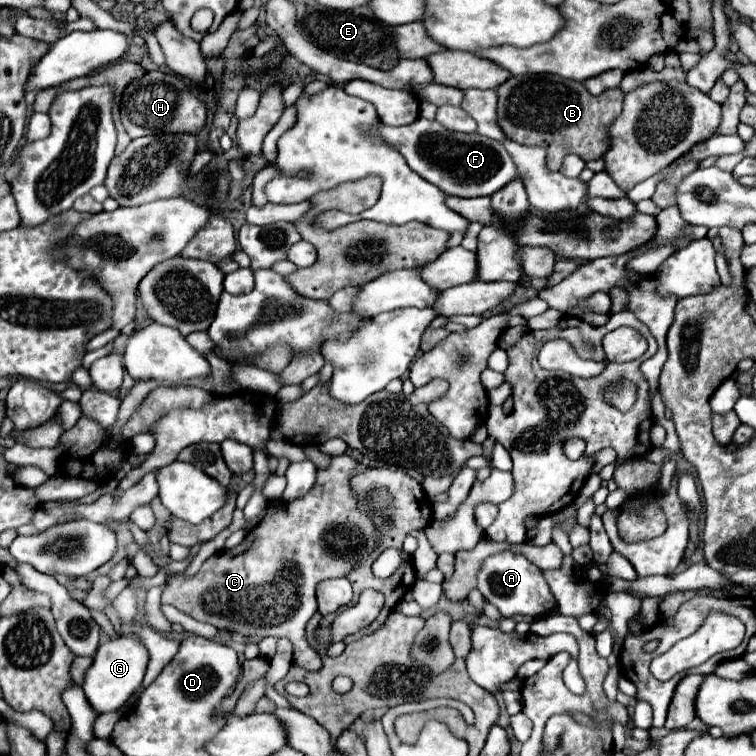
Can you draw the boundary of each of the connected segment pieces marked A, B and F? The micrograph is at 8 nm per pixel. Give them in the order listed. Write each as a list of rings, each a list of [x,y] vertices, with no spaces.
[[[501,551],[483,561],[477,573],[477,589],[489,599],[505,617],[521,615],[521,617],[547,617],[557,605],[555,597],[537,565],[533,565],[525,555],[513,551]]]
[[[523,75],[511,77],[503,85],[497,87],[499,103],[497,103],[497,123],[503,133],[521,145],[539,145],[547,149],[547,167],[551,171],[559,171],[561,161],[569,153],[577,153],[581,159],[591,161],[599,159],[607,151],[607,129],[611,121],[619,117],[623,109],[623,91],[621,89],[607,89],[601,95],[591,95],[583,83],[563,79],[559,75]]]
[[[419,117],[411,125],[391,127],[381,121],[375,125],[381,137],[393,145],[407,161],[407,165],[425,181],[437,185],[445,195],[455,197],[491,197],[507,183],[521,179],[515,161],[499,141],[491,141],[479,133],[453,133],[441,127],[437,121]]]

